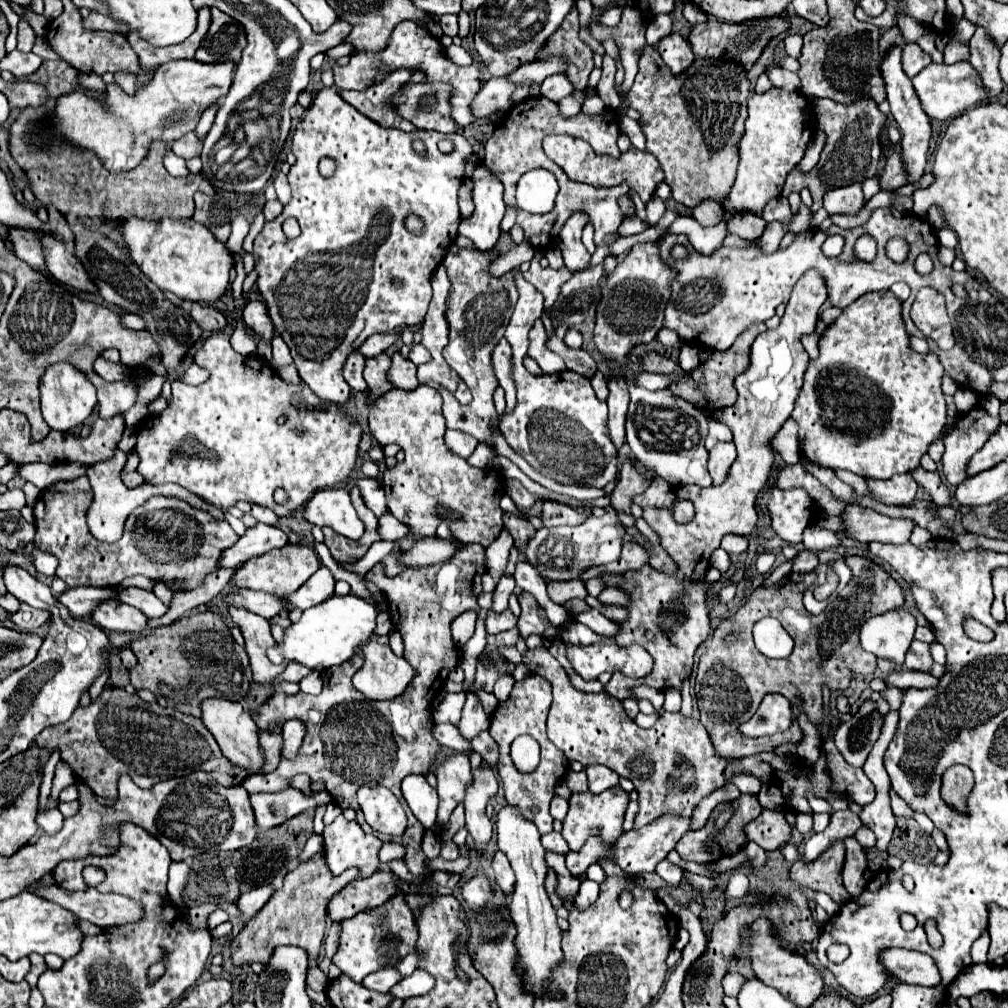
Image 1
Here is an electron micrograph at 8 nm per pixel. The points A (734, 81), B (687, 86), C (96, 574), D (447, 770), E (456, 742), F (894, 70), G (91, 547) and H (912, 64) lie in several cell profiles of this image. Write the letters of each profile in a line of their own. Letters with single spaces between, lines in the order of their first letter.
A B
C G
D
E
F
H

